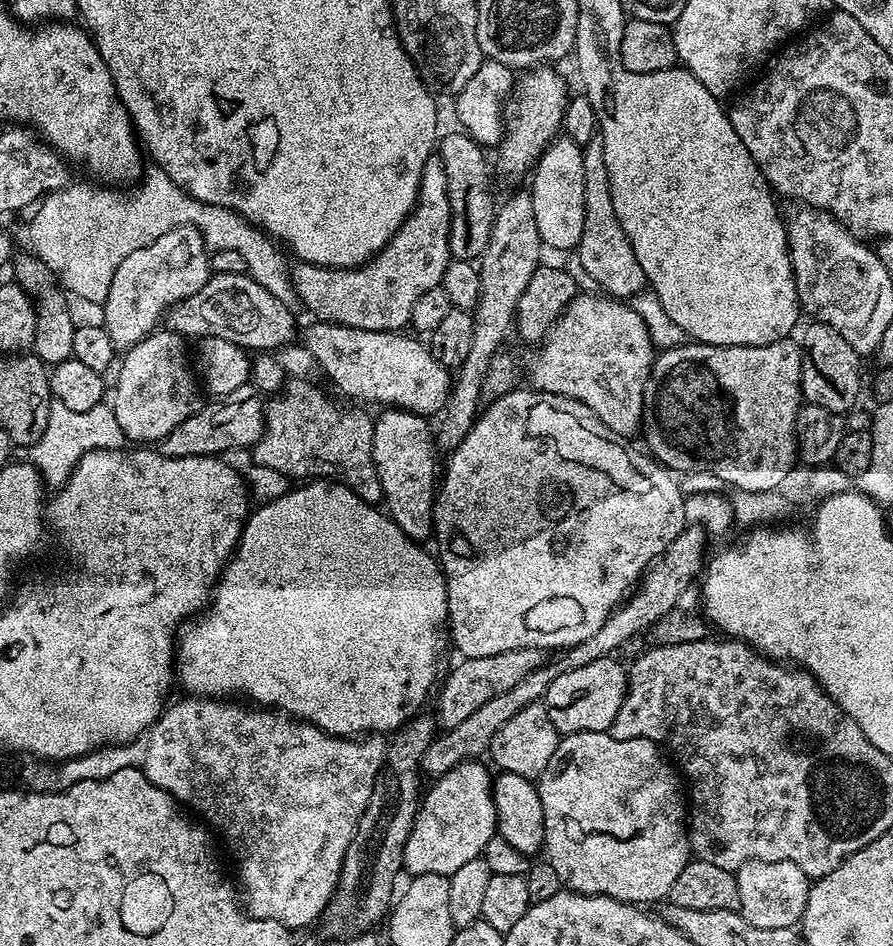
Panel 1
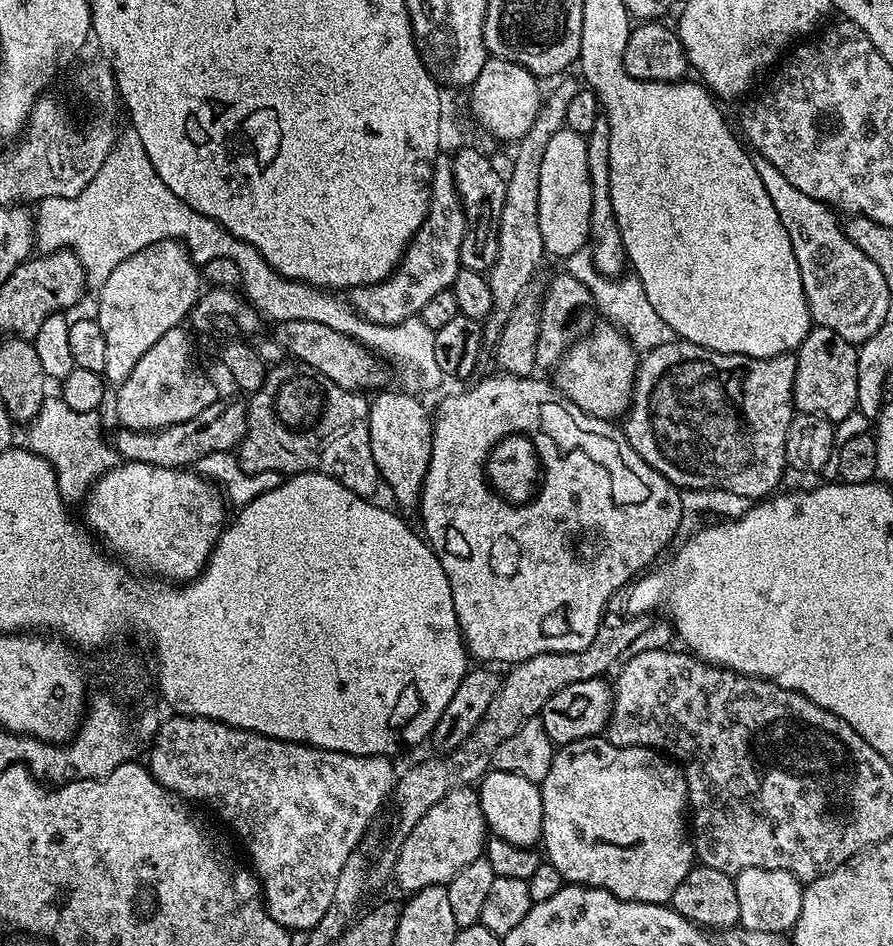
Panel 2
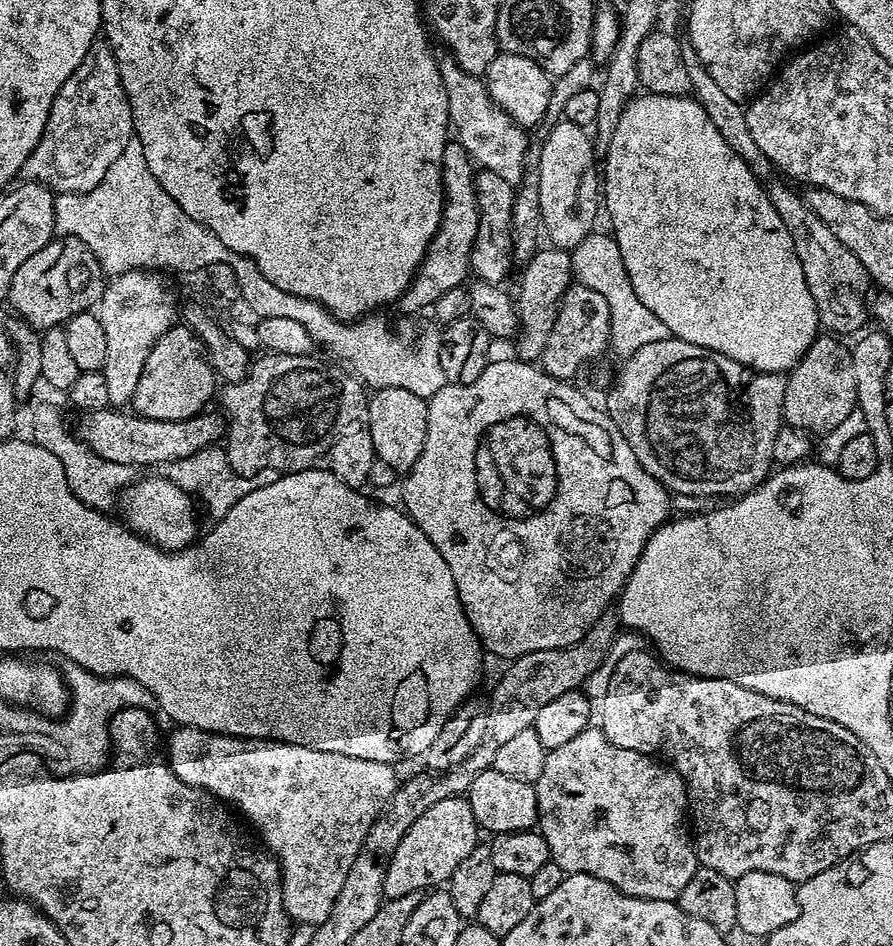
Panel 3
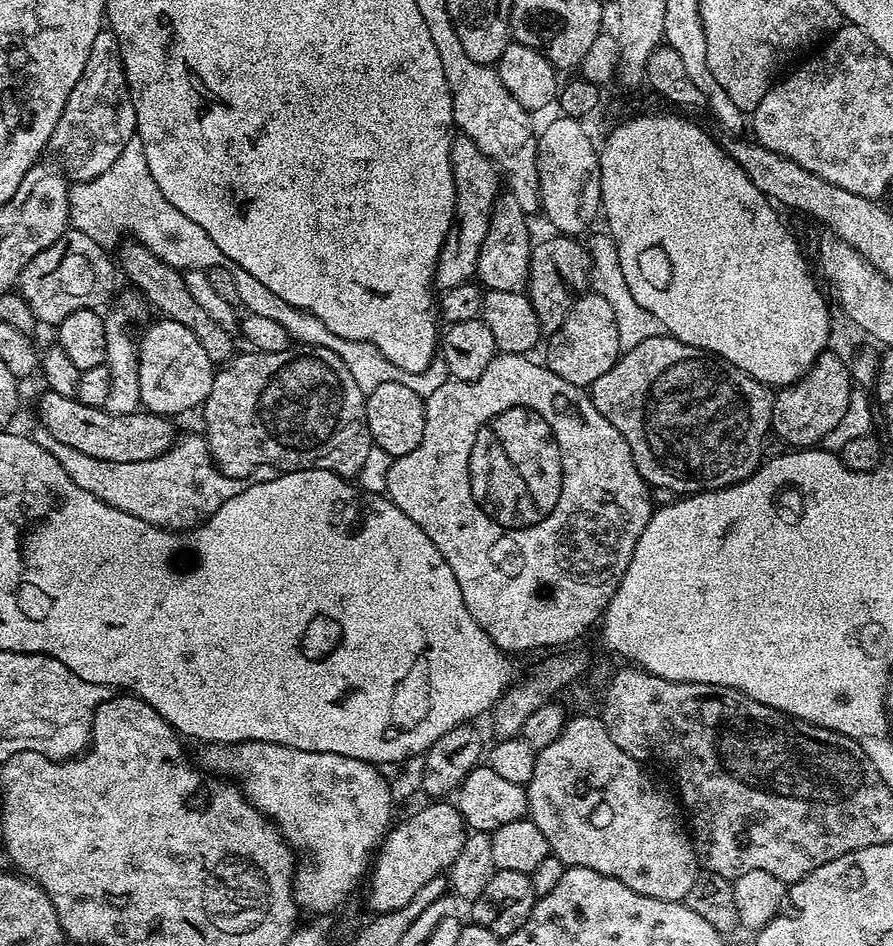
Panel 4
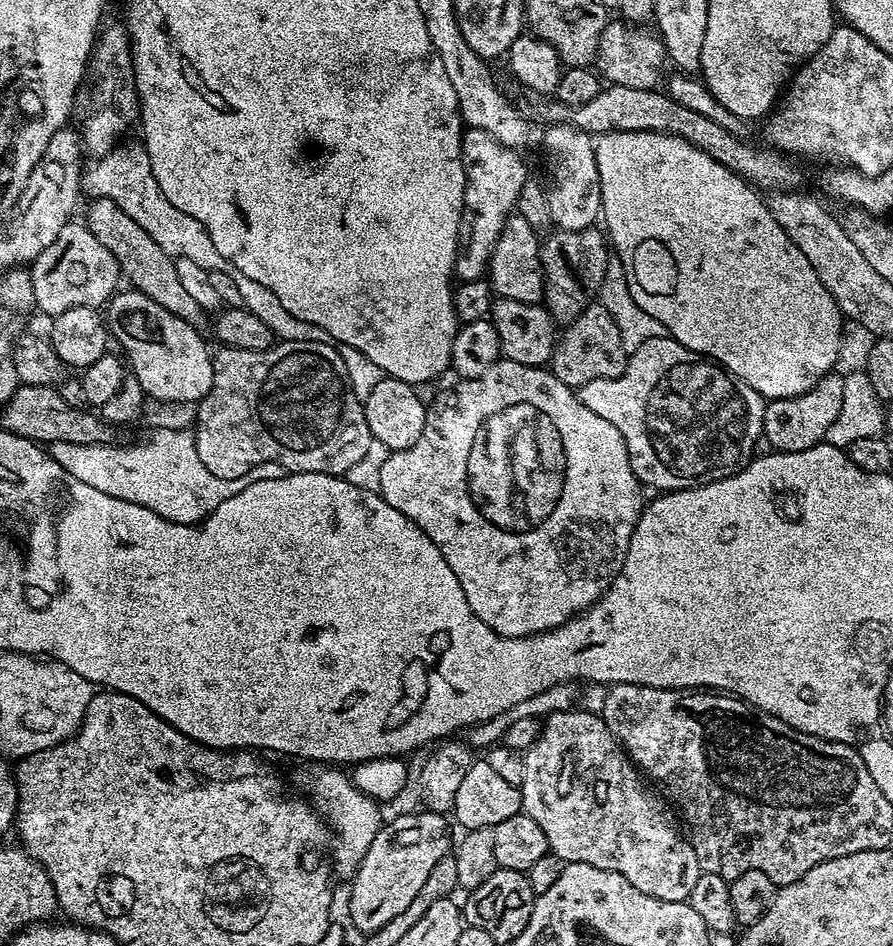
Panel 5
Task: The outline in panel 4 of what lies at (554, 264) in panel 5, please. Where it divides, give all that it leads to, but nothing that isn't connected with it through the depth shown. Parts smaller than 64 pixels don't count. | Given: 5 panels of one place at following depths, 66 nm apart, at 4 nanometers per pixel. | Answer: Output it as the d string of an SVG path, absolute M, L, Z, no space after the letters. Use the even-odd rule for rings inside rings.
M551 234L545 240L537 239L530 254L530 274L526 295L538 314L541 333L559 333L564 323L573 315L572 284L587 285L590 280L592 257L577 237Z

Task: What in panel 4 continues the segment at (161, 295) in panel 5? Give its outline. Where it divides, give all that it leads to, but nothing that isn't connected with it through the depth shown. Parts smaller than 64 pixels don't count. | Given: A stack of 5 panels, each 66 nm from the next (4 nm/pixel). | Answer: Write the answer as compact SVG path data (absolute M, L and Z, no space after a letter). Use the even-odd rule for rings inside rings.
M126 238L121 241L116 252L116 260L121 273L128 278L129 282L136 288L141 297L152 307L160 311L160 314L168 320L182 323L186 329L190 330L198 342L202 345L202 350L214 365L220 366L227 363L232 358L235 349L233 335L221 328L217 322L213 321L205 309L193 299L193 295L186 286L184 275L181 271L170 267L164 261L158 259L148 247L137 242L134 238Z

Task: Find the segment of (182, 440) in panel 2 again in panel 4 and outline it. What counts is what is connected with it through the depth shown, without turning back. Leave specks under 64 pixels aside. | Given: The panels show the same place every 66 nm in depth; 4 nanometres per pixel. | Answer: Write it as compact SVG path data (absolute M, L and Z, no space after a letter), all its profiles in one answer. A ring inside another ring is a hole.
M45 391L39 397L38 424L58 438L65 446L80 450L92 458L106 462L146 462L171 450L178 440L178 429L169 417L147 410L133 410L130 414L110 414L103 408L86 406L75 398Z

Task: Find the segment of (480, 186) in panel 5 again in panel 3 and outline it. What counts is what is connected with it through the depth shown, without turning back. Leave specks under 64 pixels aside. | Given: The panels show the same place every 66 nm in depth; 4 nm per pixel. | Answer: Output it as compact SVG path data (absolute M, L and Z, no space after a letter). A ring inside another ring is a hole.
M449 142L445 144L442 150L442 166L444 167L444 209L442 210L442 222L438 226L438 230L434 234L434 238L430 242L430 246L426 250L424 260L420 263L420 268L416 272L416 277L412 280L411 286L405 290L404 295L398 301L398 308L404 312L420 312L423 310L431 309L434 302L438 302L438 298L442 298L442 294L446 294L446 290L454 290L461 287L469 279L470 269L472 266L472 247L474 246L474 238L478 234L478 222L480 221L480 211L478 210L478 198L476 197L476 172L474 171L474 163L471 157L468 156L461 144L457 142Z

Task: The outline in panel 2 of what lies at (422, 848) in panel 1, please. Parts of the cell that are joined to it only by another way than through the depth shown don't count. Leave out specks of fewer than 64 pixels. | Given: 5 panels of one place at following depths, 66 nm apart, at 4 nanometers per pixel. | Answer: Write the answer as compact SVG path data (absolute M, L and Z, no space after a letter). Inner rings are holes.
M460 787L445 795L441 801L422 815L421 820L410 836L402 842L397 856L394 884L404 894L421 892L435 884L447 885L470 862L481 859L486 852L486 837L489 835L488 823L484 820L480 805L479 791L471 787Z

